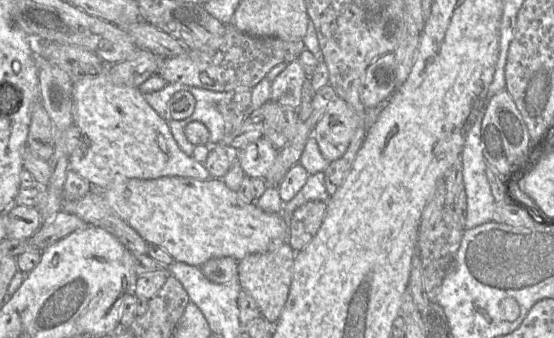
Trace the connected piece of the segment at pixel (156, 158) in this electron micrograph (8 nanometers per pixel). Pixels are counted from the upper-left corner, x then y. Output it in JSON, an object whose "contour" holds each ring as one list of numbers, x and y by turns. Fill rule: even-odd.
{"contour":[[108,65,98,75,87,75,73,83,73,118,80,129,78,146,69,155,69,170,78,173,94,190,105,190,121,179,156,179,179,176,206,180,211,178,203,165,184,153,168,126,146,102,139,87,113,84]]}

